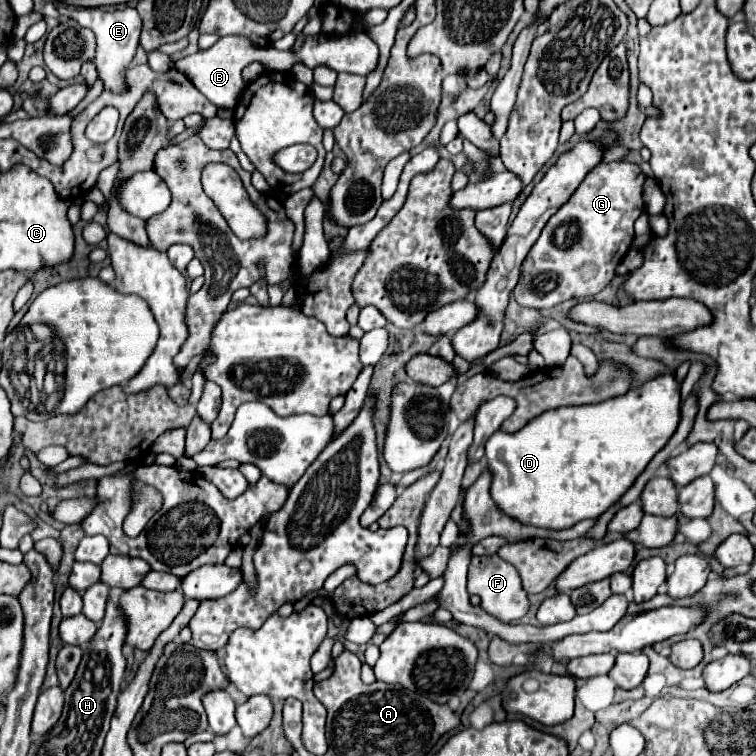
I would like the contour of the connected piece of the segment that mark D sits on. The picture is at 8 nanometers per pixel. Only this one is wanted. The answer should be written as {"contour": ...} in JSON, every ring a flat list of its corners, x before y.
{"contour":[[661,375,643,387,631,389,623,397,607,399,595,405,557,407,555,411,537,415,517,433,497,431,485,443,487,469,493,477,491,497,495,505,511,519,543,529,569,529,583,519,603,515,623,497,661,447,667,445,679,425,679,407,681,395,675,377]]}

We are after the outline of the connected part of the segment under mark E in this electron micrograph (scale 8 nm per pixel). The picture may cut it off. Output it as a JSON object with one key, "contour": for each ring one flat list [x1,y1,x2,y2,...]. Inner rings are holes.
{"contour":[[125,7,125,9,117,9,117,11,103,11,103,9,75,9,71,13,71,17,91,29,97,35,97,51,95,51,95,65,99,71,99,77,105,83,105,89,113,91,113,93,121,93,125,89,125,69,129,65,129,61,135,55,135,49,139,45,139,33,141,33,141,19,137,15,135,7]]}

